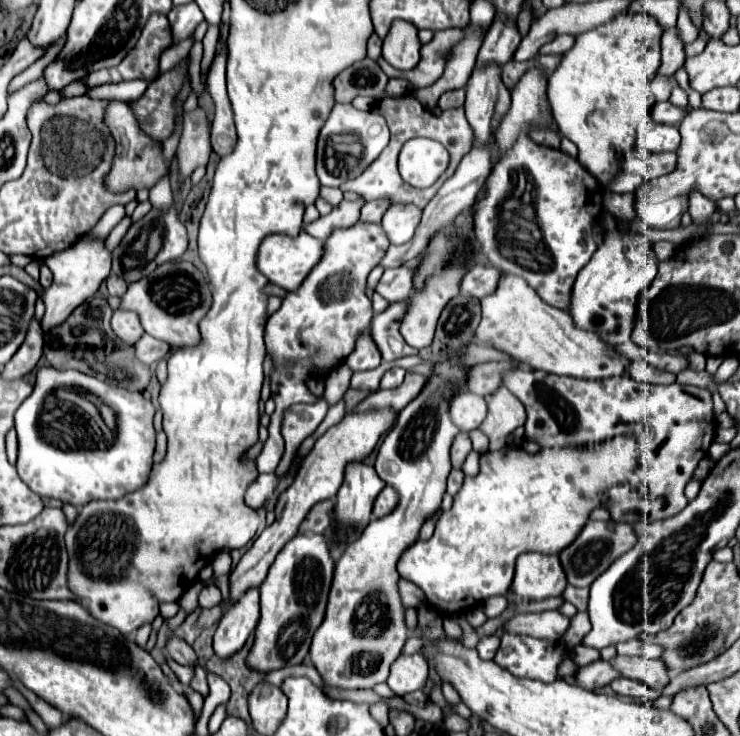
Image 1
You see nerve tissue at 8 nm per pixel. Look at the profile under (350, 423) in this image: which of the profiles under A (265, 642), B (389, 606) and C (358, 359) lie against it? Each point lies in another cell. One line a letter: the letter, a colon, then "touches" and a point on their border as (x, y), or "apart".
A: touches (274, 558)
B: touches (393, 425)
C: apart

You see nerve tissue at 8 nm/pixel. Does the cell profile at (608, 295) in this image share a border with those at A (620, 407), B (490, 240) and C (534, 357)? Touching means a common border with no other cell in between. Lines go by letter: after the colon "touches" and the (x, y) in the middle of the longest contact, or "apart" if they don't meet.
A: apart
B: touches (581, 269)
C: touches (577, 325)

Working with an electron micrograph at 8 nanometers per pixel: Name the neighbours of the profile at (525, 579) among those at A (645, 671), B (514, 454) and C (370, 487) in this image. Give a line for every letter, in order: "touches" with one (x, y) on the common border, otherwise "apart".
A: apart
B: touches (526, 552)
C: apart

